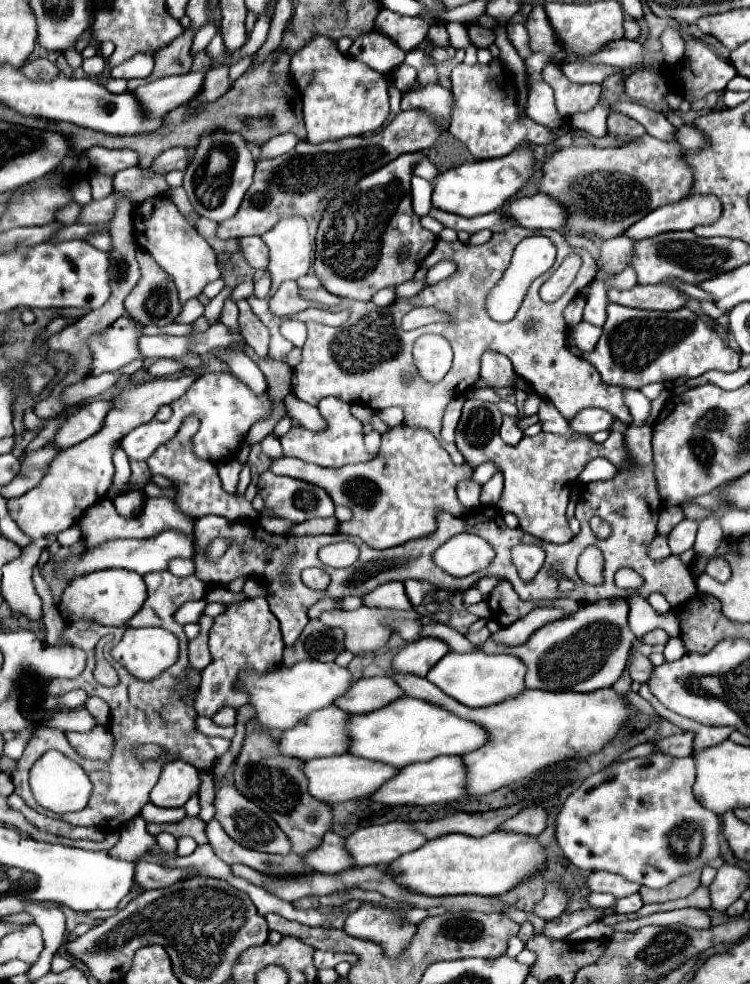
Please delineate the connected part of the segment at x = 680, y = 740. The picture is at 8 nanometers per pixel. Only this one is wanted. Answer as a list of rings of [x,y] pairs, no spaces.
[[[693,733],[663,737],[653,743],[661,753],[671,757],[689,757],[693,753]]]

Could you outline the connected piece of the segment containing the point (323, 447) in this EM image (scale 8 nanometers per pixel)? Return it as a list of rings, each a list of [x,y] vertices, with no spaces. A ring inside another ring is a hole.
[[[325,397],[317,405],[321,417],[327,421],[327,429],[323,431],[309,431],[303,427],[291,427],[289,433],[281,437],[283,453],[287,457],[297,457],[305,463],[315,463],[319,467],[345,467],[351,463],[365,463],[371,461],[365,441],[363,441],[363,425],[349,413],[349,405],[339,401],[337,397]]]

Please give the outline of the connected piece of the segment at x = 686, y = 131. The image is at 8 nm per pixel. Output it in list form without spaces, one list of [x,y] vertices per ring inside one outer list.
[[[683,125],[675,131],[675,141],[681,143],[681,147],[687,151],[687,149],[701,149],[701,147],[707,147],[707,139],[697,131],[693,129],[691,125]]]

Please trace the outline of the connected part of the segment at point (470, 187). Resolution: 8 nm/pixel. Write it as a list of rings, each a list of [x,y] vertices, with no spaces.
[[[519,147],[507,157],[491,159],[491,161],[473,161],[463,163],[459,167],[453,167],[445,173],[439,173],[431,185],[433,185],[433,197],[431,203],[435,209],[455,213],[461,217],[475,217],[483,213],[491,213],[499,209],[505,201],[509,201],[531,177],[533,171],[533,157],[529,147]]]

